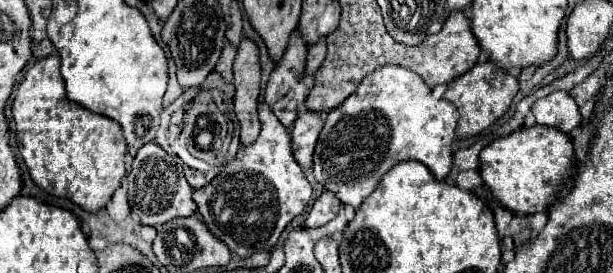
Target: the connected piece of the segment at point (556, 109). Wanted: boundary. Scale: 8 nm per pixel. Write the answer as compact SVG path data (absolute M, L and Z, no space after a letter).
M552 92L536 100L532 106L532 114L536 116L536 124L558 128L566 134L570 134L570 130L580 126L582 122L578 104L568 92Z

